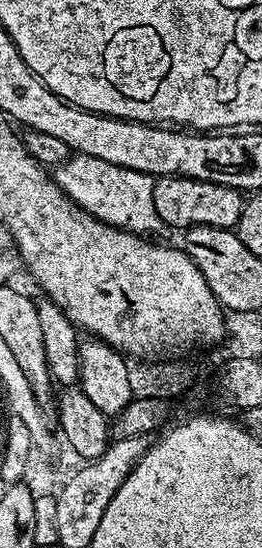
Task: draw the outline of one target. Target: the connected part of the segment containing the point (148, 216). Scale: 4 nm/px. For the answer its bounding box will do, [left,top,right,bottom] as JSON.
[53,153,164,236]

